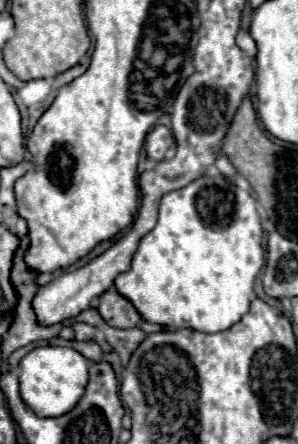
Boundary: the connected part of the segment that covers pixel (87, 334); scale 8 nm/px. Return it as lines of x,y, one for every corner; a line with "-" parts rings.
73,323
73,331
75,331
75,339
77,341
91,341
91,339
95,339
95,327
91,327
87,323

